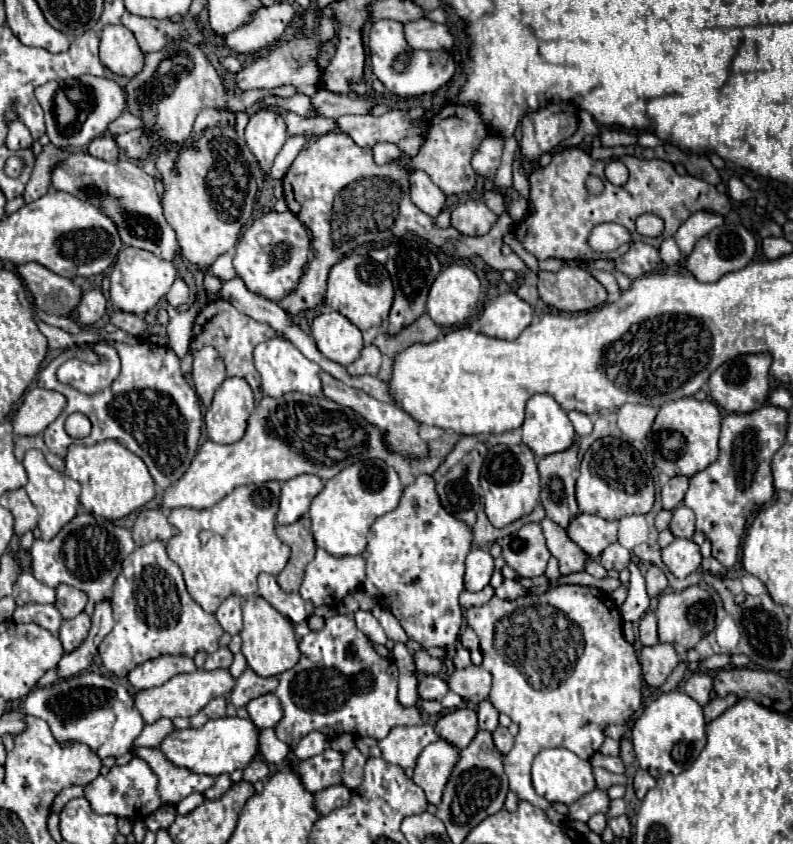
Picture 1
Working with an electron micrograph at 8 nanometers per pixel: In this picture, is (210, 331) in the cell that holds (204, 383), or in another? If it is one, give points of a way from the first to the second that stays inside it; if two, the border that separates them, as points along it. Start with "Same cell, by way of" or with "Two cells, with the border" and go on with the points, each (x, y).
Two cells, with the border (189, 378), (192, 373), (194, 354), (206, 346), (213, 346), (216, 349), (220, 358), (224, 361), (227, 377)

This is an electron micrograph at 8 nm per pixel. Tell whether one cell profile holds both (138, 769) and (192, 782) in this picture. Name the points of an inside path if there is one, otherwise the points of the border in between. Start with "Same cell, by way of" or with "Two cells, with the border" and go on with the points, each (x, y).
Two cells, with the border (135, 757), (145, 760), (146, 764), (152, 769), (152, 772), (158, 777), (157, 791), (161, 805)

